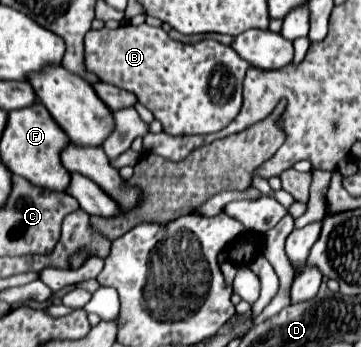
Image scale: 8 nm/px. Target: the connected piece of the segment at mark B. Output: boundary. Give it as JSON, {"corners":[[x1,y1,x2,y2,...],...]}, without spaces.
{"corners":[[121,24,117,30,89,30,85,36,85,66,99,80,135,94,137,100,153,114,153,118,163,124,163,132,171,136,211,134,225,128,239,114,243,78,249,68,249,64,229,46,215,40,181,44,171,40,163,28,153,28,149,24]]}

